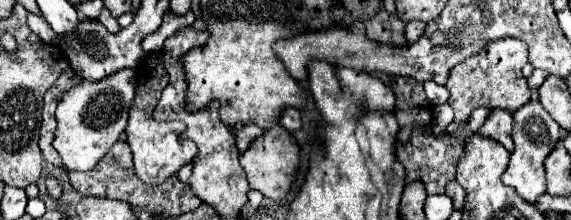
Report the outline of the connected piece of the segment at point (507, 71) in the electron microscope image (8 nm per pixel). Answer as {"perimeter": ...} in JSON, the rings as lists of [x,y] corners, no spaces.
{"perimeter":[[[500,38],[486,44],[486,48],[462,64],[456,64],[450,70],[446,88],[450,92],[448,104],[454,108],[454,122],[464,122],[470,118],[470,112],[480,106],[504,108],[516,112],[530,100],[530,90],[526,78],[522,76],[522,66],[528,62],[528,48],[518,38]]]}

